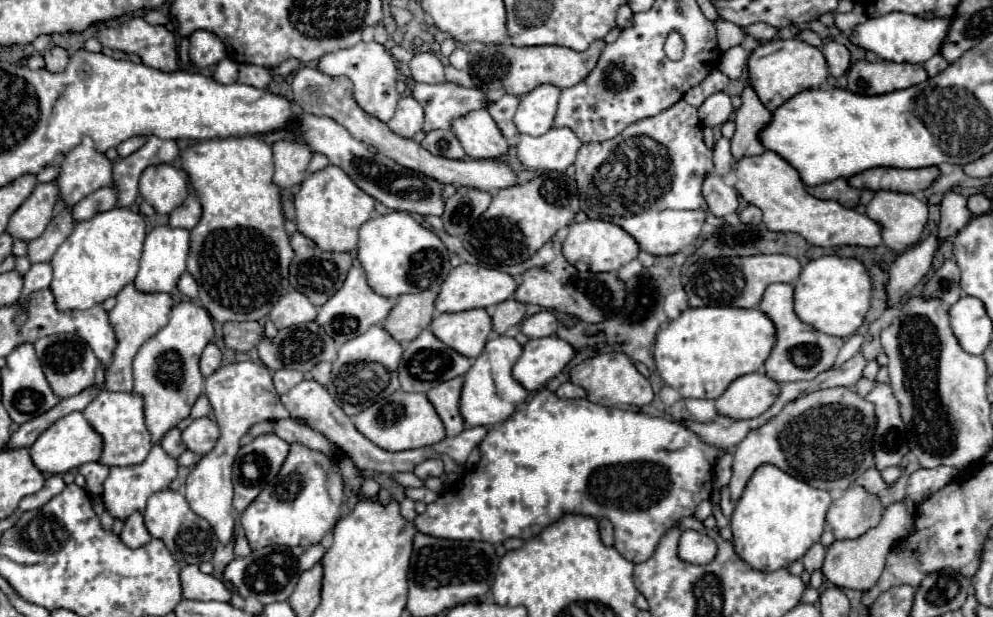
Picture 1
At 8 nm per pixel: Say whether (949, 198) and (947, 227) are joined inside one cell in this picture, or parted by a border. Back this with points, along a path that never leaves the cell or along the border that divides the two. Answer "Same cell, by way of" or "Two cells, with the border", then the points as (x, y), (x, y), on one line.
Same cell, by way of (950, 213)

